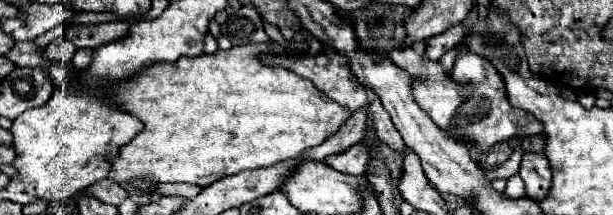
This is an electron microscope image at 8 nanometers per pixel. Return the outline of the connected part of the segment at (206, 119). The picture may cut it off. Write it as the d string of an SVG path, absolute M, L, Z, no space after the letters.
M246 44L246 46L232 46L230 50L216 50L214 54L200 54L196 58L178 58L176 60L176 66L174 64L166 64L166 62L158 62L156 66L150 66L148 70L140 70L140 74L136 74L136 78L130 78L130 80L124 80L124 82L118 82L118 84L112 84L108 94L110 94L110 100L120 108L120 110L126 110L130 112L132 116L136 116L138 120L142 120L144 124L144 130L138 132L126 146L122 146L118 150L116 156L108 156L108 162L110 162L110 172L108 172L108 178L112 178L114 182L130 182L134 178L142 178L142 180L152 180L156 184L164 183L188 183L198 184L198 186L208 186L212 182L216 182L218 178L224 178L224 176L230 176L230 174L238 174L242 170L254 170L254 168L268 168L268 166L274 166L278 162L284 162L284 160L290 160L290 158L298 158L300 154L304 154L306 150L314 148L314 146L320 146L320 142L324 142L326 138L334 136L338 132L338 128L350 118L350 110L340 106L338 102L334 102L332 98L328 98L324 92L320 92L312 82L300 78L300 76L292 76L290 70L286 68L276 68L276 66L266 66L262 64L256 54L262 52L262 50L268 50L268 44Z

